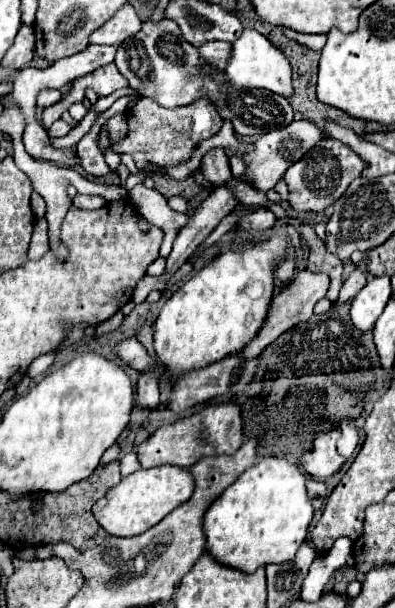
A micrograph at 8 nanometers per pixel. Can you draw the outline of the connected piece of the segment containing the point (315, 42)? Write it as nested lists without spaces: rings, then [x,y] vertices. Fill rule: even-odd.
[[[285,28],[283,32],[287,34],[287,38],[297,40],[299,44],[305,44],[307,48],[313,48],[313,50],[317,50],[317,52],[319,52],[319,50],[325,46],[325,42],[327,42],[327,36],[325,36],[325,34],[301,34],[301,32],[295,32],[295,30],[289,30],[289,28]]]

